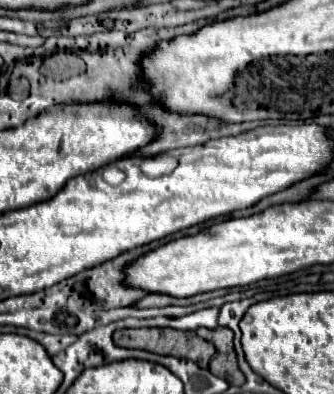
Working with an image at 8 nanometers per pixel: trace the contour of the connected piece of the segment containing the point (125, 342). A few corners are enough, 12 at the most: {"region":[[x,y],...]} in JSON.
{"region":[[119,329],[119,347],[187,357],[207,369],[215,347],[175,329]]}

